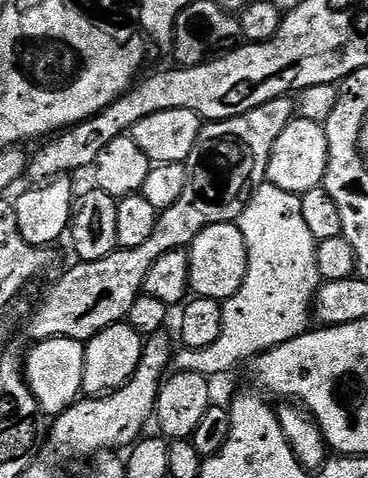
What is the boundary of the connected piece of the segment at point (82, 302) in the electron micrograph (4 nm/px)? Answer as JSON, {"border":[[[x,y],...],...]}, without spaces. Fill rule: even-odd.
{"border":[[[284,97],[265,101],[265,105],[257,105],[257,109],[249,109],[249,113],[241,113],[232,119],[211,121],[200,130],[199,140],[188,157],[187,184],[185,193],[169,209],[165,209],[157,221],[157,229],[153,229],[153,237],[137,249],[115,250],[112,255],[101,261],[89,261],[88,263],[76,262],[47,292],[43,300],[35,307],[31,320],[27,323],[27,335],[31,341],[44,339],[78,339],[86,341],[101,333],[101,329],[109,329],[114,323],[122,323],[126,320],[129,309],[133,309],[133,301],[143,290],[143,282],[154,263],[164,253],[170,251],[182,251],[190,248],[191,242],[209,225],[221,225],[222,223],[234,223],[243,216],[243,206],[251,200],[253,193],[267,178],[267,166],[269,157],[273,153],[273,145],[277,137],[288,127],[296,114],[294,98]]]}

